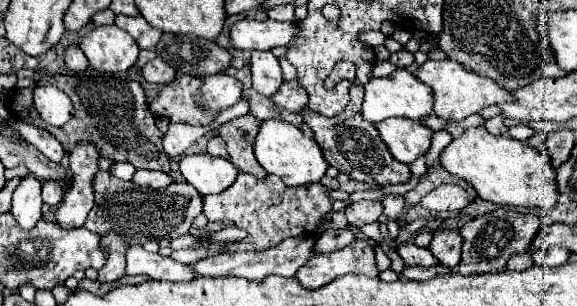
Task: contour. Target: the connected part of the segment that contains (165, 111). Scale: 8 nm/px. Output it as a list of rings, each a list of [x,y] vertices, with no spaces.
[[[179,75],[173,79],[169,85],[163,87],[163,91],[155,97],[151,103],[151,113],[157,117],[165,117],[171,123],[189,123],[189,125],[207,125],[211,123],[219,111],[235,105],[241,101],[241,83],[227,75],[209,75],[209,77],[189,77],[189,75]]]

